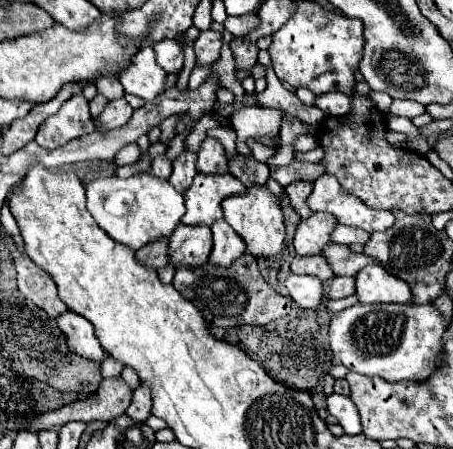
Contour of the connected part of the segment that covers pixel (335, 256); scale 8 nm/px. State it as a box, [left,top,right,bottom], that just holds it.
[321,243,377,275]

